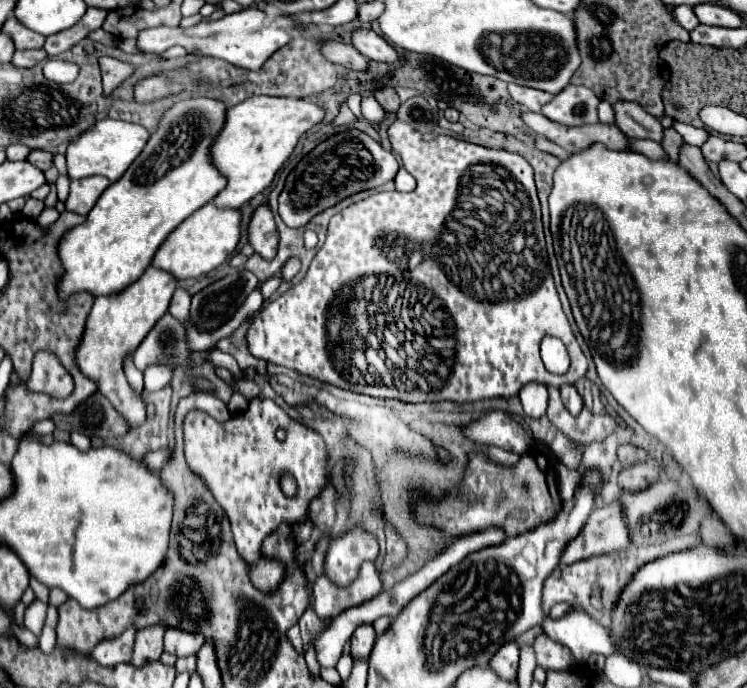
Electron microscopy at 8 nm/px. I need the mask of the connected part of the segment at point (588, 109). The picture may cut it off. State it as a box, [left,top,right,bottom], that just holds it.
[542,84,598,126]

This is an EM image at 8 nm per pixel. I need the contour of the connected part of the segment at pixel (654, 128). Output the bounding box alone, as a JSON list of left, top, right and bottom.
[614,102,664,142]

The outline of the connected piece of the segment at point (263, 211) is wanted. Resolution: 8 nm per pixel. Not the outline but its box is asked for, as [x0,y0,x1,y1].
[250,206,278,260]

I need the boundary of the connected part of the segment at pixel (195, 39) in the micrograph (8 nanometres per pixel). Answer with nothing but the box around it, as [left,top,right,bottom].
[138,8,302,70]

